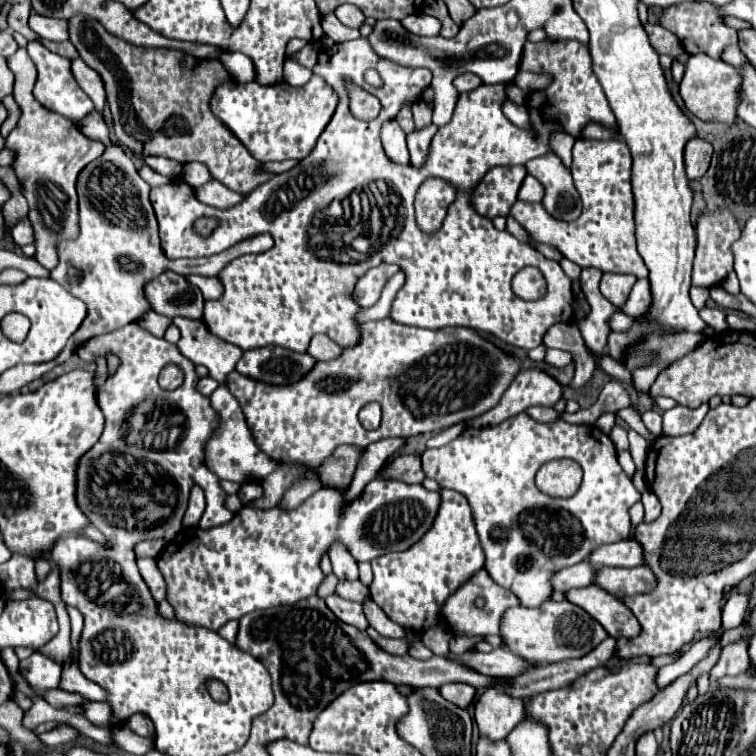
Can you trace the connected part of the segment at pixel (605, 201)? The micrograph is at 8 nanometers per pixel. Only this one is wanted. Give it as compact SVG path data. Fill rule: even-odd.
M617 139L575 141L571 175L583 201L583 213L577 221L555 221L547 217L547 211L541 203L523 205L523 201L517 201L511 207L511 215L535 241L553 245L563 253L563 257L579 267L595 265L607 273L631 273L637 279L647 277L647 267L643 265L635 245L635 201L631 193L631 153L627 145Z

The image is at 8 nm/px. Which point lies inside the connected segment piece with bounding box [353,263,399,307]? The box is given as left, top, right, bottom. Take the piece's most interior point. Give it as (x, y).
(368, 288)

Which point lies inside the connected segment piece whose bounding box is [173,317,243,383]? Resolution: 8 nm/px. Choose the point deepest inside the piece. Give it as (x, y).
(197, 343)

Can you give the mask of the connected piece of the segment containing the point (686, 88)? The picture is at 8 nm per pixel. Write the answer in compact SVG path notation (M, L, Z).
M691 55L685 65L685 75L679 87L679 93L685 101L685 107L703 121L721 121L733 123L735 121L735 105L739 97L735 97L739 85L739 71L719 59L711 59L707 55Z

